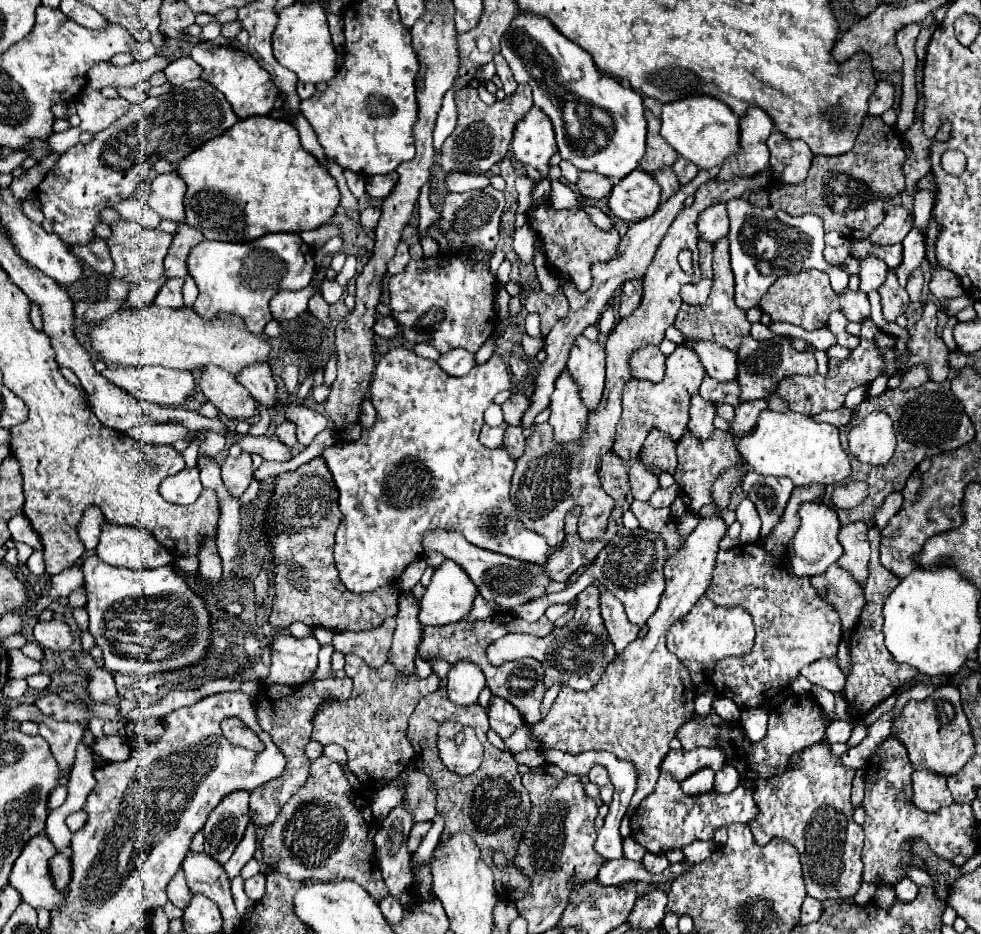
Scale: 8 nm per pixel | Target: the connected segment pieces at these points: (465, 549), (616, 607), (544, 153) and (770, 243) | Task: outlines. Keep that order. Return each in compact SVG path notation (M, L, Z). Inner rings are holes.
M436 530L436 534L428 534L428 550L440 552L448 560L454 560L460 568L464 568L464 572L472 578L478 592L486 600L498 602L502 608L508 608L508 610L520 608L522 604L528 604L536 598L546 596L548 594L546 590L552 584L552 578L548 576L546 566L540 566L540 564L534 566L532 562L522 562L498 552L488 552L484 548L472 546L470 542L466 542L466 538L462 538L462 534Z
M596 582L596 586L600 590L600 612L604 618L604 626L610 634L612 644L616 646L616 652L622 654L626 650L626 646L638 638L642 628L638 624L632 624L626 618L624 606L618 602L618 598L614 598L602 584Z
M532 106L520 124L516 124L512 152L518 162L536 168L542 176L540 186L532 196L532 206L538 206L550 194L550 158L558 152L554 126L538 106Z
M738 198L726 204L728 206L728 216L730 216L730 258L732 258L732 272L736 278L736 304L744 310L754 308L760 304L762 296L768 292L768 288L774 284L776 278L780 276L788 276L788 274L798 274L802 270L822 270L822 272L832 272L834 266L830 266L824 260L824 228L820 218L816 218L814 214L808 216L790 216L784 210L774 210L772 206L766 208L758 208L752 206L750 202Z

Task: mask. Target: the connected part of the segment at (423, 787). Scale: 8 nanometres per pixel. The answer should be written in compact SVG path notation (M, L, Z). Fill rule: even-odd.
M412 770L406 786L404 798L408 800L408 810L412 810L414 820L432 820L436 816L436 786L420 770Z

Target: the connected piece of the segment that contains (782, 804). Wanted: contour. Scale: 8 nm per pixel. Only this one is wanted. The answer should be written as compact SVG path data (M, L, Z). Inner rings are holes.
M820 742L804 750L802 762L796 766L788 766L788 770L776 778L756 780L756 804L760 806L760 814L750 822L752 834L756 842L764 844L774 836L788 840L800 854L806 892L816 900L850 900L860 884L862 884L862 844L864 844L864 830L852 820L854 806L850 800L854 770L842 766L840 758L834 756L828 748L828 742Z

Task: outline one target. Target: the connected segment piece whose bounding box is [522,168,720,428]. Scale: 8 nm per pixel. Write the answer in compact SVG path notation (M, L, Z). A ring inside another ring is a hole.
M720 168L700 170L698 176L696 176L690 184L682 186L682 188L676 192L674 198L670 198L668 202L664 202L664 204L656 210L656 214L652 214L652 216L646 218L646 220L640 220L640 222L632 224L630 230L626 232L626 236L624 236L622 242L620 242L620 250L618 250L618 254L616 254L616 256L620 256L620 258L612 258L612 260L608 260L606 264L602 264L602 262L600 262L600 264L592 264L592 278L594 278L594 282L592 282L590 290L586 290L584 294L580 294L580 292L572 286L572 282L566 282L566 284L562 286L564 294L566 294L566 298L568 298L568 304L570 304L570 312L566 314L566 318L562 318L560 322L556 322L556 326L550 330L550 334L548 334L546 340L544 340L544 350L546 350L548 358L546 358L546 360L540 364L540 368L538 368L538 374L536 374L536 390L534 390L534 394L532 394L532 408L528 410L528 414L524 416L524 422L522 422L524 428L532 426L534 416L536 416L538 412L542 412L542 410L550 404L550 394L552 394L552 390L554 390L554 382L556 382L556 378L560 376L560 372L564 372L564 368L566 368L568 354L570 354L570 348L572 348L576 336L582 334L582 330L584 330L586 326L598 322L598 318L600 318L604 306L608 304L610 296L614 294L614 290L616 290L620 284L624 284L626 280L632 280L632 278L642 278L642 276L646 274L646 268L650 266L656 248L660 246L662 238L666 236L668 228L672 226L676 214L678 214L680 208L684 206L684 200L686 200L688 196L692 196L692 194L698 190L700 184L704 184L704 182L708 182L708 180L712 180L712 178L716 178L718 172L720 172Z

